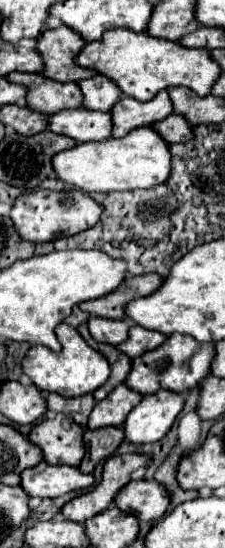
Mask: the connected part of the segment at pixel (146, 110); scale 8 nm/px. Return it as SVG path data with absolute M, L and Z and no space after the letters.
M160 91L152 101L138 101L124 95L110 111L114 119L114 137L124 137L136 127L148 127L174 113L168 91Z

